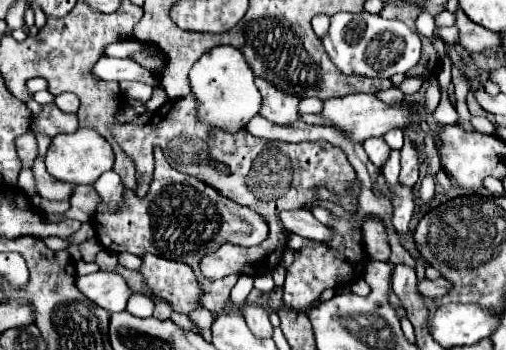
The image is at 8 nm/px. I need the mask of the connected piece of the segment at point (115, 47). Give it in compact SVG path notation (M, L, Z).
M126 40L126 42L116 42L116 44L110 44L106 48L106 54L108 56L120 56L120 58L132 58L134 54L142 52L144 44L138 42L138 40Z

